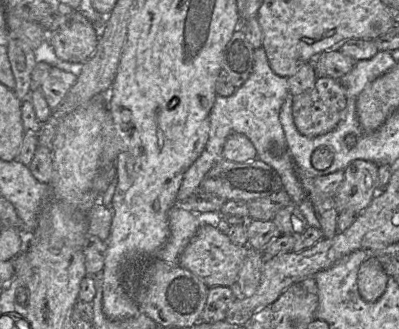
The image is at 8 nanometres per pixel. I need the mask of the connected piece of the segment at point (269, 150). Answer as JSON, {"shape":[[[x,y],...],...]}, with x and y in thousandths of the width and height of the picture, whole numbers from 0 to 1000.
{"shape":[[[659,143],[637,152],[634,179],[634,210],[622,240],[591,267],[579,292],[541,292],[524,350],[521,429],[506,465],[464,523],[444,587],[441,617],[459,614],[501,571],[516,526],[559,480],[559,447],[569,416],[594,401],[617,410],[629,426],[644,456],[644,480],[694,520],[707,544],[709,571],[722,584],[732,611],[749,626],[772,687],[805,696],[787,626],[744,538],[744,505],[724,465],[699,359],[707,316],[727,289],[722,234],[699,231],[679,210]]]}

